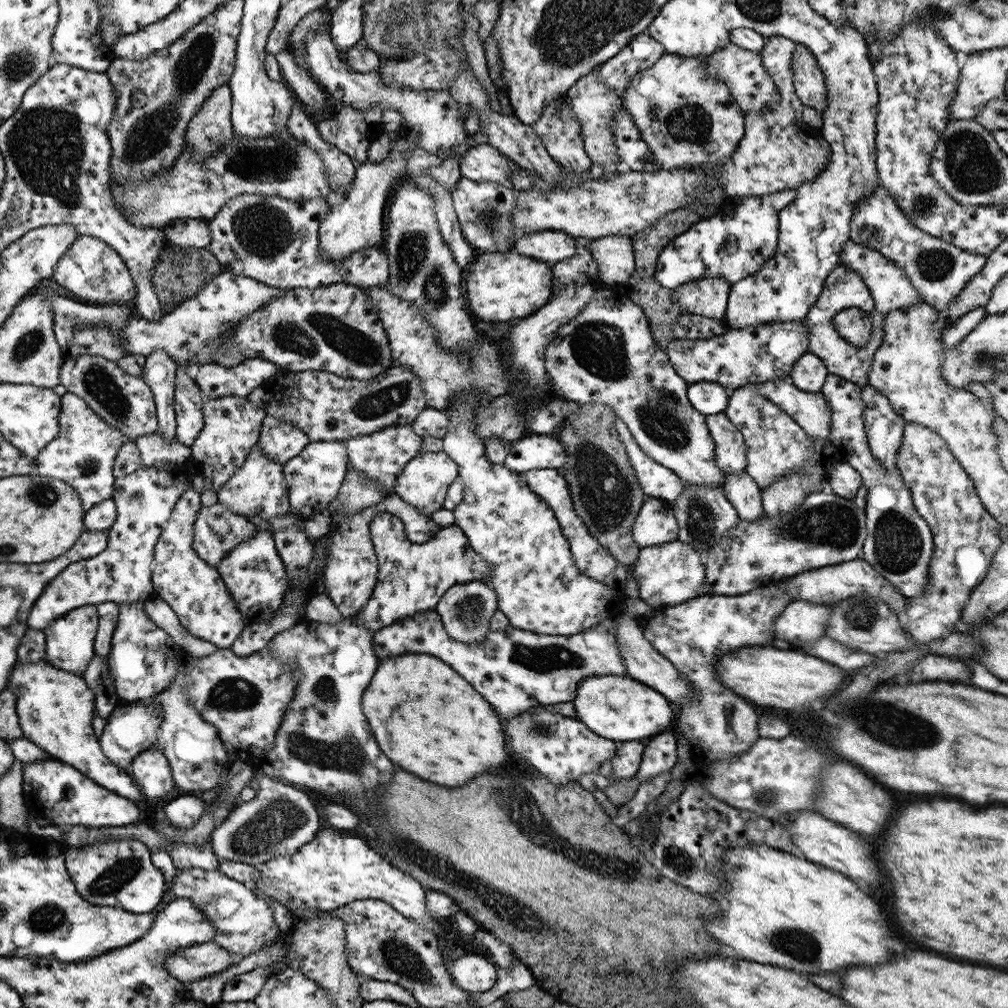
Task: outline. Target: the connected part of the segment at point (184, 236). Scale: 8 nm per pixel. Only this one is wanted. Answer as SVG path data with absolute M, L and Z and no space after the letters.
M185 219L166 225L161 229L161 232L166 232L167 242L172 242L180 248L205 248L212 240L207 222L200 219Z

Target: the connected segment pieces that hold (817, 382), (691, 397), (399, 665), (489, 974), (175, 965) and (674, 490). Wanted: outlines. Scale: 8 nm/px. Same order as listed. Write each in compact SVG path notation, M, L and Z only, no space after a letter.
M808 352L794 364L790 379L798 390L817 393L826 382L828 374L830 373L822 360Z
M689 383L687 397L691 405L704 415L715 415L725 412L729 396L724 387L716 383Z
M430 654L380 659L362 705L380 750L404 770L440 786L462 786L506 758L502 722L492 706L449 664Z
M478 954L462 955L447 963L454 984L466 993L486 992L497 982L497 965Z
M213 940L179 948L165 960L165 968L183 984L208 978L230 968L237 956Z
M619 417L615 419L615 427L643 493L648 497L659 498L673 504L682 494L686 482L669 468L652 460L638 446L627 424Z

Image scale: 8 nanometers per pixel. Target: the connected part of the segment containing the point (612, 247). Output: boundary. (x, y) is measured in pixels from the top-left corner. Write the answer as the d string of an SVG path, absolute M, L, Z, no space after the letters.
M606 236L590 244L594 261L598 263L599 280L606 288L627 283L636 268L632 237Z

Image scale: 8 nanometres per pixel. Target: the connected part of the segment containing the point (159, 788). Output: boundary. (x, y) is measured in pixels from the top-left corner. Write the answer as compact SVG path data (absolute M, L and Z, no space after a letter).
M156 745L138 755L130 768L132 780L140 787L142 797L148 800L164 798L167 792L174 790L172 772L168 757Z

